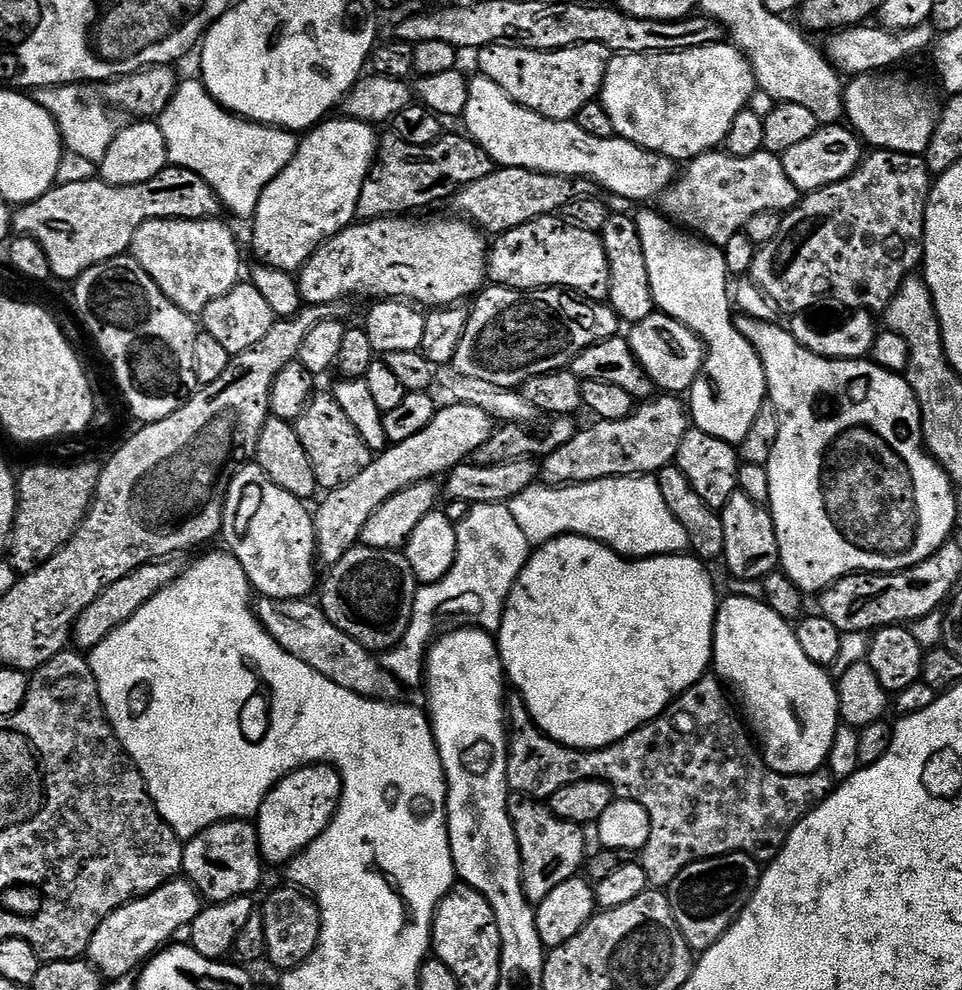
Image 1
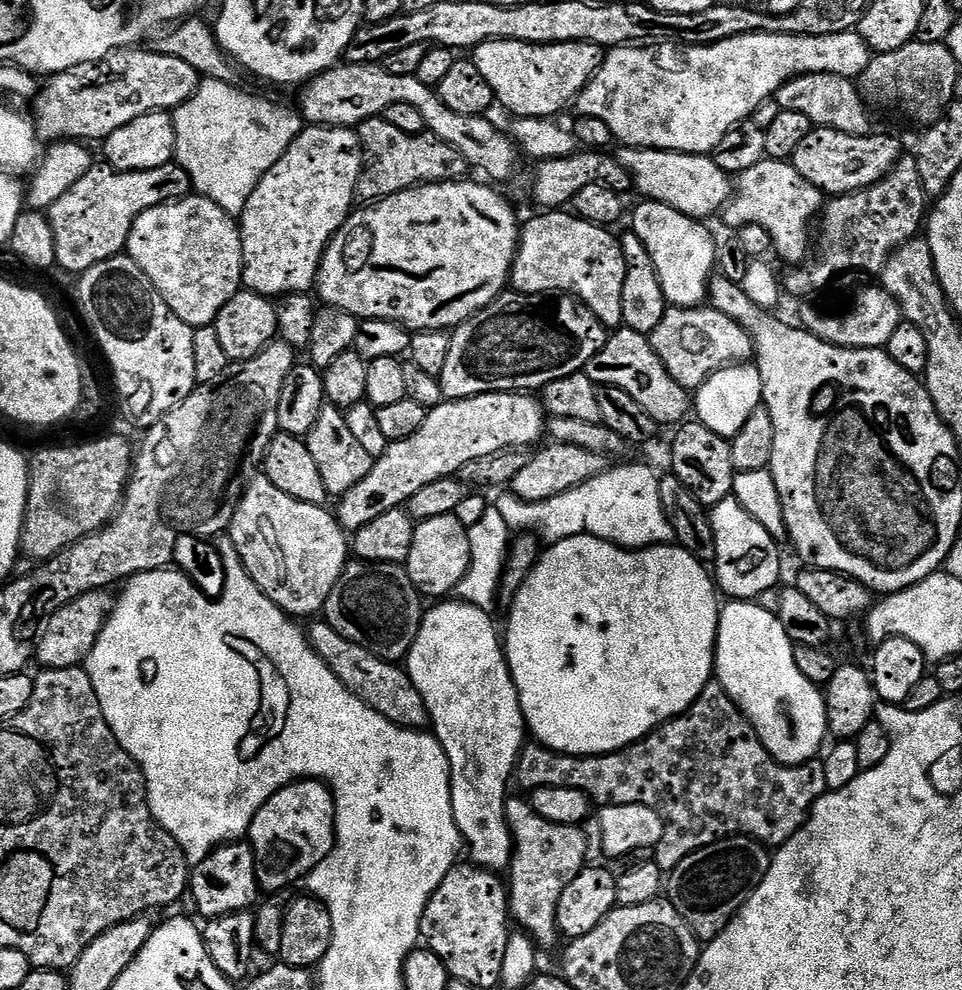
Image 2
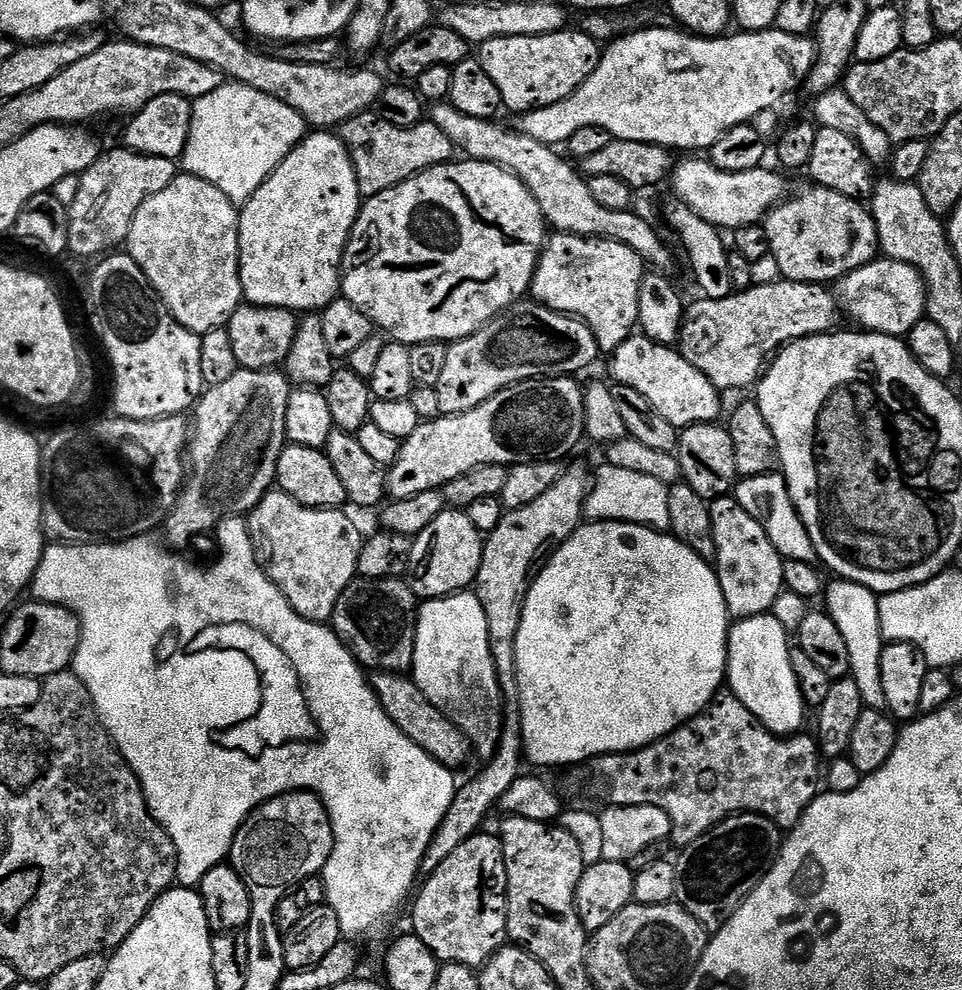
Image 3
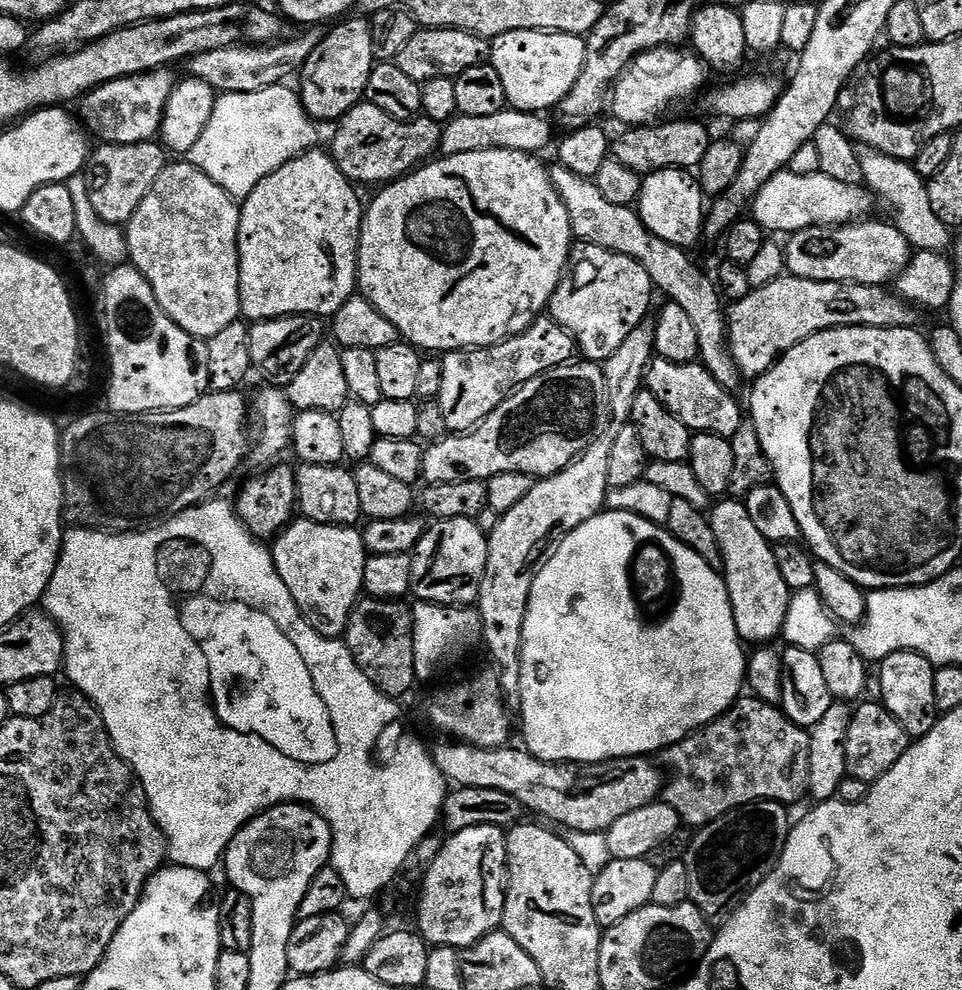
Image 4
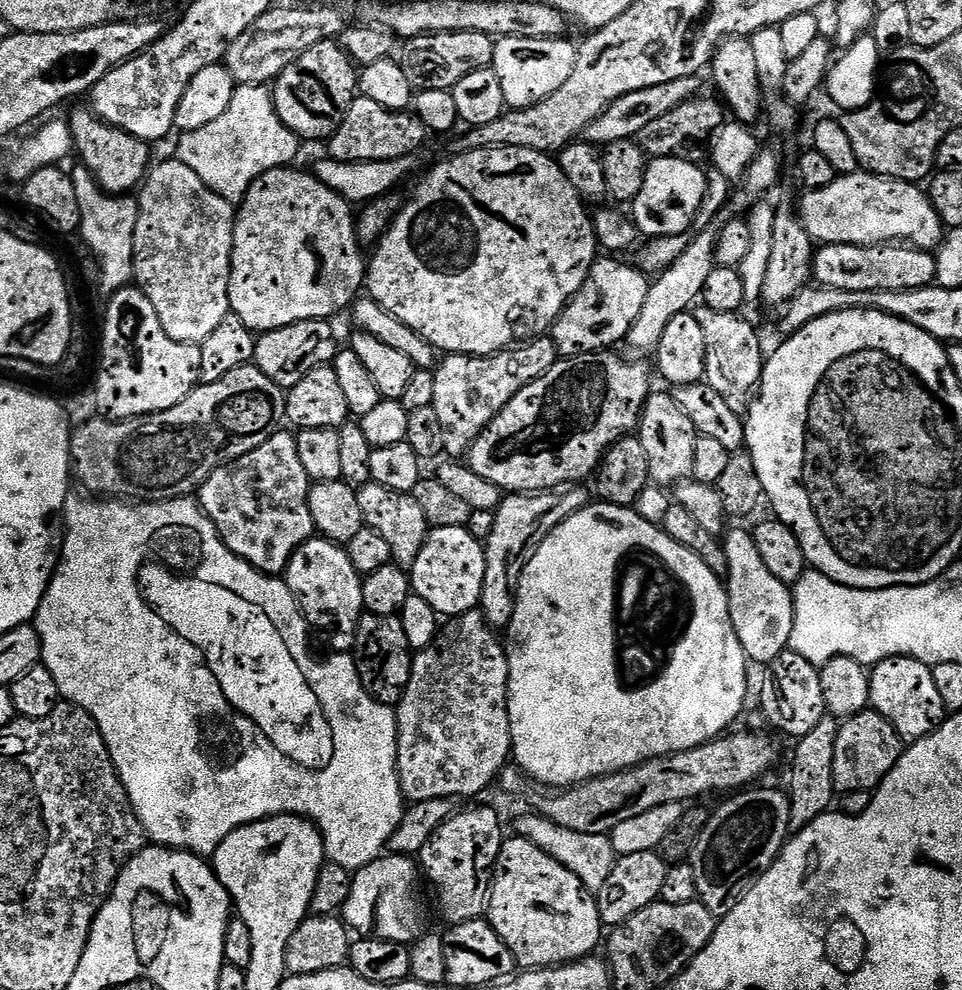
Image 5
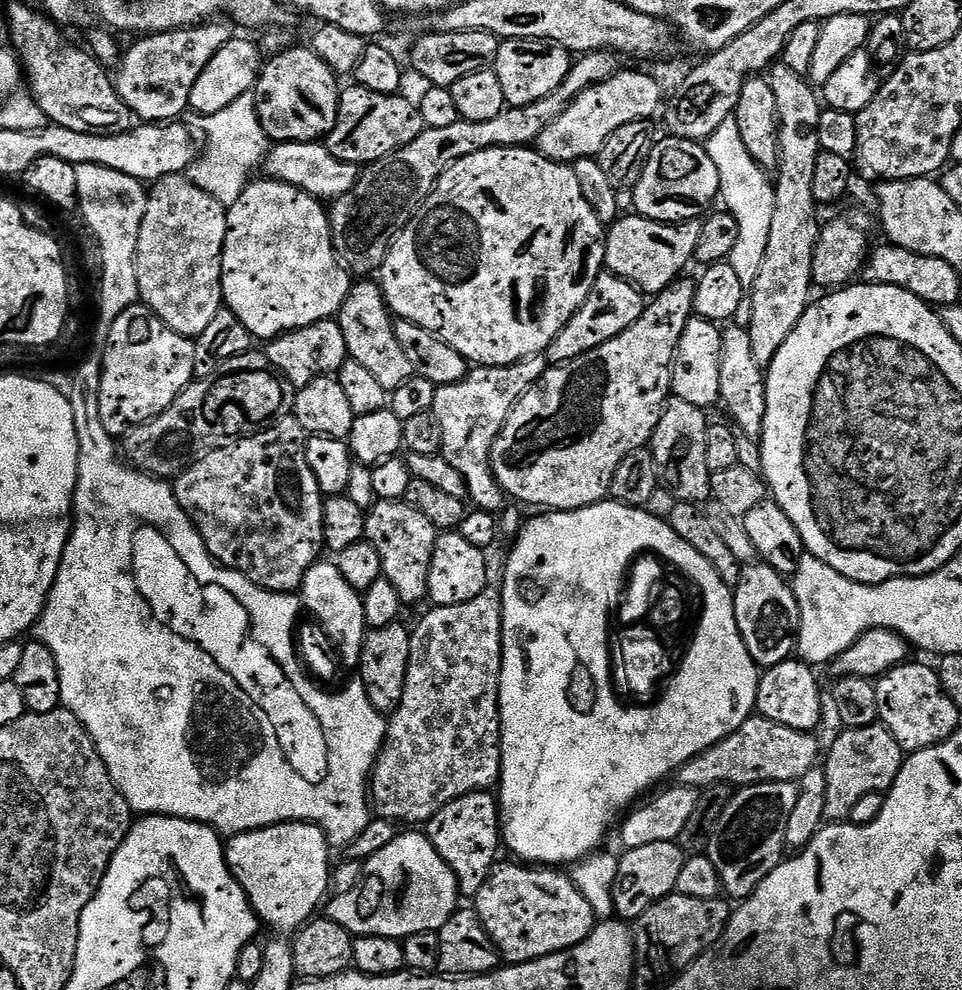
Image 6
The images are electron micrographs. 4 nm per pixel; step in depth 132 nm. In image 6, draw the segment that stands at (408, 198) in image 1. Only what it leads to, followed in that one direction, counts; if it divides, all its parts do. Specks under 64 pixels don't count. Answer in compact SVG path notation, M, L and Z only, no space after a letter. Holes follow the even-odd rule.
M359 86L351 87L345 87L341 91L338 118L334 122L334 130L326 137L326 146L330 154L334 154L334 158L342 158L342 162L350 162L357 166L367 166L386 158L392 152L397 152L402 146L410 146L410 142L414 142L414 138L418 138L418 134L424 132L425 126L419 107L413 101L411 104L404 94L391 96Z

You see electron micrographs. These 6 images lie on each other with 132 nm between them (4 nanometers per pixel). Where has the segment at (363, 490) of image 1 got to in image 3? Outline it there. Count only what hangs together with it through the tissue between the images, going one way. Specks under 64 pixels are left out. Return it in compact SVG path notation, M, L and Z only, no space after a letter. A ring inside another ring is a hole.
M546 376L534 380L524 380L521 384L512 384L498 394L486 398L474 410L462 414L445 416L437 420L420 423L418 430L402 441L398 458L386 468L386 492L393 500L410 498L414 494L435 492L443 489L446 482L462 478L470 470L487 464L511 466L535 460L559 461L560 456L572 452L579 446L584 435L584 388L575 384L572 376Z

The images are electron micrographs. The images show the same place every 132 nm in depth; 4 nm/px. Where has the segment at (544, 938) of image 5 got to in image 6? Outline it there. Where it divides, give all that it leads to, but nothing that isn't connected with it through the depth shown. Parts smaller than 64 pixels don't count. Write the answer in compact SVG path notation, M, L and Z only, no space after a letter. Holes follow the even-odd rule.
M497 863L474 897L474 910L508 964L525 964L578 946L598 923L590 902L578 894L571 875L552 866Z

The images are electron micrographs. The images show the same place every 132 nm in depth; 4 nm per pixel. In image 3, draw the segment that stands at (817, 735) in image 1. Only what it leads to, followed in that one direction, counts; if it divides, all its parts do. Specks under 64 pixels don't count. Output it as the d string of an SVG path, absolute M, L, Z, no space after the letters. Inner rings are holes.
M771 614L736 620L728 630L727 687L738 698L738 702L742 702L746 710L750 710L750 714L754 714L754 718L758 718L758 722L766 726L766 730L782 737L797 735L803 729L800 727L804 724L804 712L806 713L798 678L794 678L794 666L790 662L792 648L788 644L788 636L789 629L784 628L782 622L778 622L778 618Z

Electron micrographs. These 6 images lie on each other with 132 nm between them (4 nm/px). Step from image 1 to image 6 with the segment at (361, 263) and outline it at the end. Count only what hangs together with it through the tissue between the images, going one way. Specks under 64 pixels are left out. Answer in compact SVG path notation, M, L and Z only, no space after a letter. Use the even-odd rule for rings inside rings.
M535 147L522 148L487 148L481 152L470 154L466 158L456 160L448 167L434 190L422 201L412 221L400 231L392 249L386 254L384 265L378 269L378 283L384 292L384 301L388 303L388 311L393 317L409 320L426 330L430 330L442 342L454 346L458 354L467 358L469 365L482 368L494 366L510 366L519 360L547 353L550 342L570 322L570 318L586 302L586 294L594 286L596 277L604 268L605 225L598 222L594 210L582 198L582 189L578 186L578 178L574 178L574 170L567 164L556 160L547 160Z

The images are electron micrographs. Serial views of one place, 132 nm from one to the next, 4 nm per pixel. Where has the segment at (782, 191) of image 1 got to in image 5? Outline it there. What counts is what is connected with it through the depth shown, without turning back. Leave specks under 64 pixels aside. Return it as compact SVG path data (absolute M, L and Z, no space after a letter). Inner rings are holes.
M903 242L890 244L825 244L815 249L812 274L817 285L851 292L893 292L936 284L936 257Z

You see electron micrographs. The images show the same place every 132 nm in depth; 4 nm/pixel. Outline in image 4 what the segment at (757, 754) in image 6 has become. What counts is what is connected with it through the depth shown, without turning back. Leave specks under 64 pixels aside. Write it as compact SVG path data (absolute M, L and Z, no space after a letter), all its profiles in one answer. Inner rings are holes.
M440 742L437 748L431 749L432 760L438 766L438 770L444 776L445 781L449 785L458 788L477 788L478 790L502 790L502 794L510 794L510 798L518 798L518 802L529 812L533 812L533 817L539 818L541 821L547 822L549 825L555 826L557 829L569 828L570 830L586 830L587 832L607 833L610 826L614 826L614 822L618 822L618 818L623 818L626 814L631 814L633 810L642 810L642 806L657 803L658 797L661 795L662 789L666 783L665 777L662 775L661 769L655 763L651 764L651 759L642 756L624 756L620 760L603 760L597 764L551 764L545 760L539 760L537 756L532 755L527 747L512 748L513 746L505 746L503 748L479 748L473 744L462 744L459 742Z

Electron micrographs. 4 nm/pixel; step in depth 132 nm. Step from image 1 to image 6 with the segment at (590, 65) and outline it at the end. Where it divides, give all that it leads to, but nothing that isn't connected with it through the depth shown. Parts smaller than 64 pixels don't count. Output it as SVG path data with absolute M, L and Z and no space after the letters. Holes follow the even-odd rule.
M506 40L501 43L494 71L498 74L498 82L502 82L504 103L509 108L530 106L542 98L546 98L566 78L572 69L573 57L560 44L551 44L548 40Z

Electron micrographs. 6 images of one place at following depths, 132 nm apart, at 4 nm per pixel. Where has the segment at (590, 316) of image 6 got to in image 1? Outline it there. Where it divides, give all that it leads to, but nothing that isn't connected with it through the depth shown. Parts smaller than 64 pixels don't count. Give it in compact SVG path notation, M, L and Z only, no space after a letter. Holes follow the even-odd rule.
M559 215L543 216L509 232L501 232L491 241L487 279L493 285L518 288L521 292L531 292L537 288L562 288L579 294L585 300L604 302L610 290L610 266L603 239L597 233L578 230L578 226L570 226Z

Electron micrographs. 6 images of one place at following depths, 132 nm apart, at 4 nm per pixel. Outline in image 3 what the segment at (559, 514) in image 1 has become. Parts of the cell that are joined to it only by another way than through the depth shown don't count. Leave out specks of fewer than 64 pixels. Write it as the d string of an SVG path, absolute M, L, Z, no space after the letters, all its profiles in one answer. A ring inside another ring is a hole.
M605 463L591 481L588 496L584 499L584 514L589 521L613 520L623 524L637 524L653 528L655 532L668 532L670 529L669 485L638 474L634 470L622 470L618 466Z

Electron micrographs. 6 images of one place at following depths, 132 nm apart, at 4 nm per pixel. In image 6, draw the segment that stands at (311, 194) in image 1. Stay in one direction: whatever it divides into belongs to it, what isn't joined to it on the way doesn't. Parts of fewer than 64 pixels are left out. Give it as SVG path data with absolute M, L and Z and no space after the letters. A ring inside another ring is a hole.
M271 178L263 179L253 179L246 186L246 190L242 190L242 198L238 198L238 202L227 205L228 233L226 234L224 253L222 254L222 270L224 271L222 274L222 290L224 291L224 304L240 319L242 326L246 326L248 333L257 341L267 342L275 340L276 337L282 336L286 332L298 330L302 326L310 326L319 320L333 319L339 313L340 307L343 306L346 294L352 289L354 280L348 269L341 264L340 258L336 254L336 247L332 245L332 227L328 221L329 209L310 194L306 194L286 182Z

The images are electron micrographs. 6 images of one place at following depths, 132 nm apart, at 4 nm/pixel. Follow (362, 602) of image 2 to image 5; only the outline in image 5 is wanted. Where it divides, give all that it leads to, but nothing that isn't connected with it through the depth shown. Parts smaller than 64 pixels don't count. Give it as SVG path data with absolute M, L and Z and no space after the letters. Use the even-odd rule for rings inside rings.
M365 612L360 617L360 625L356 631L354 655L364 689L378 702L389 706L399 705L410 682L414 655L410 642L406 642L406 629L403 628L400 617Z

